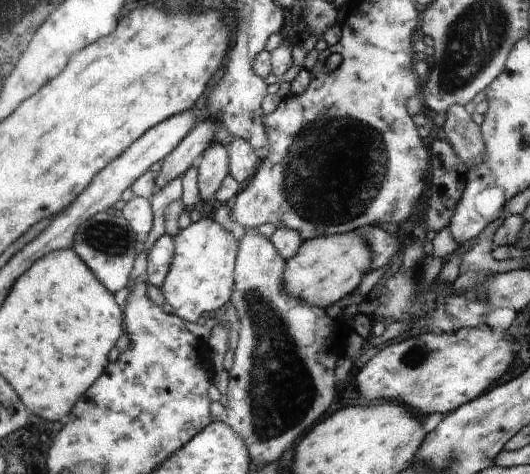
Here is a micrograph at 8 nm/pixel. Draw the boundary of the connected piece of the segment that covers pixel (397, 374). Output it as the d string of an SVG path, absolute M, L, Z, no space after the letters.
M487 324L458 331L416 334L386 345L353 378L360 397L366 401L392 399L407 406L414 415L425 418L431 413L446 416L460 405L486 394L488 387L498 381L512 363L512 337L505 331L490 329Z

